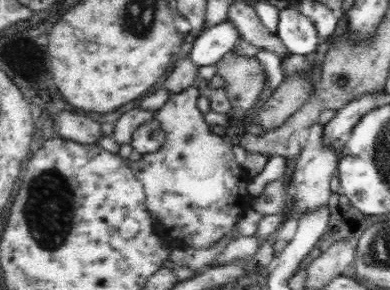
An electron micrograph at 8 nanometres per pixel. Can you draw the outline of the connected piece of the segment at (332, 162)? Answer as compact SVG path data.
M319 122L309 127L307 132L311 132L311 134L309 134L309 140L295 163L295 174L293 174L293 186L297 190L293 210L297 214L312 213L313 210L320 209L321 206L328 206L329 196L332 194L329 183L333 176L338 176L338 158L342 148L342 145L339 144L326 144L324 126Z

